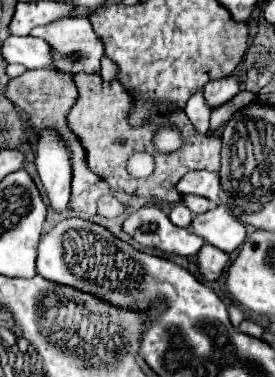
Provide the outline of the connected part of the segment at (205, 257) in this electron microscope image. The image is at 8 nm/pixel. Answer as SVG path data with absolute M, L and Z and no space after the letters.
M204 244L198 252L198 268L206 280L218 280L230 262L230 254L218 250L212 244Z

